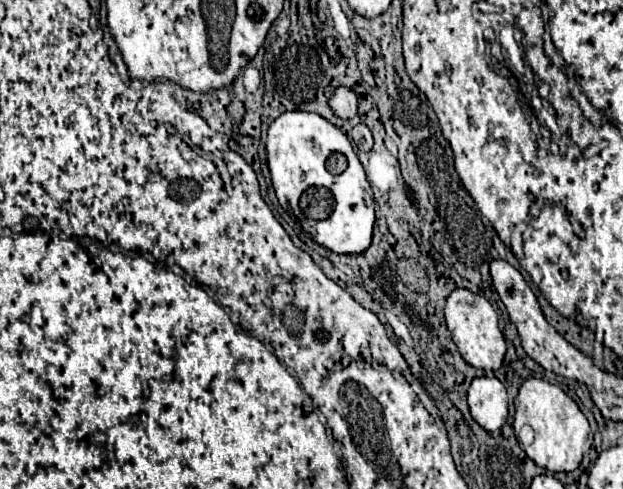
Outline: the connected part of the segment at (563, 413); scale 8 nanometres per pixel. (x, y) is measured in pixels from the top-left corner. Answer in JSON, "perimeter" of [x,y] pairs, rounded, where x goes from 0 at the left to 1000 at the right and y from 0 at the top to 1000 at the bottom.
{"perimeter":[[[846,773],[836,785],[833,806],[827,814],[827,863],[823,863],[827,883],[833,883],[843,867],[849,867],[859,879],[859,904],[843,916],[846,933],[859,949],[884,965],[926,961],[936,928],[952,908],[952,883],[945,875],[945,863],[923,826],[923,818],[913,814],[897,789],[888,789],[868,773]]]}

